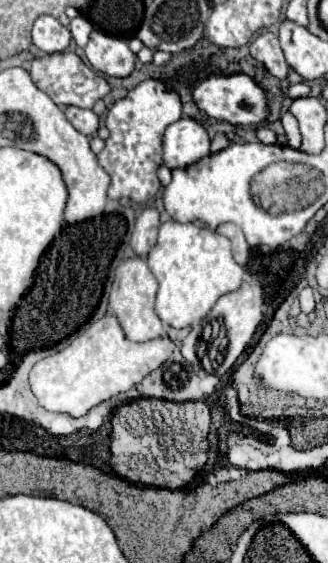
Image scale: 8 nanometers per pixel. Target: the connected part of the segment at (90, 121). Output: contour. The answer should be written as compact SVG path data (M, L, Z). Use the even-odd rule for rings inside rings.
M66 107L64 109L68 121L84 135L94 135L98 131L98 115L90 109L80 109L80 107Z

